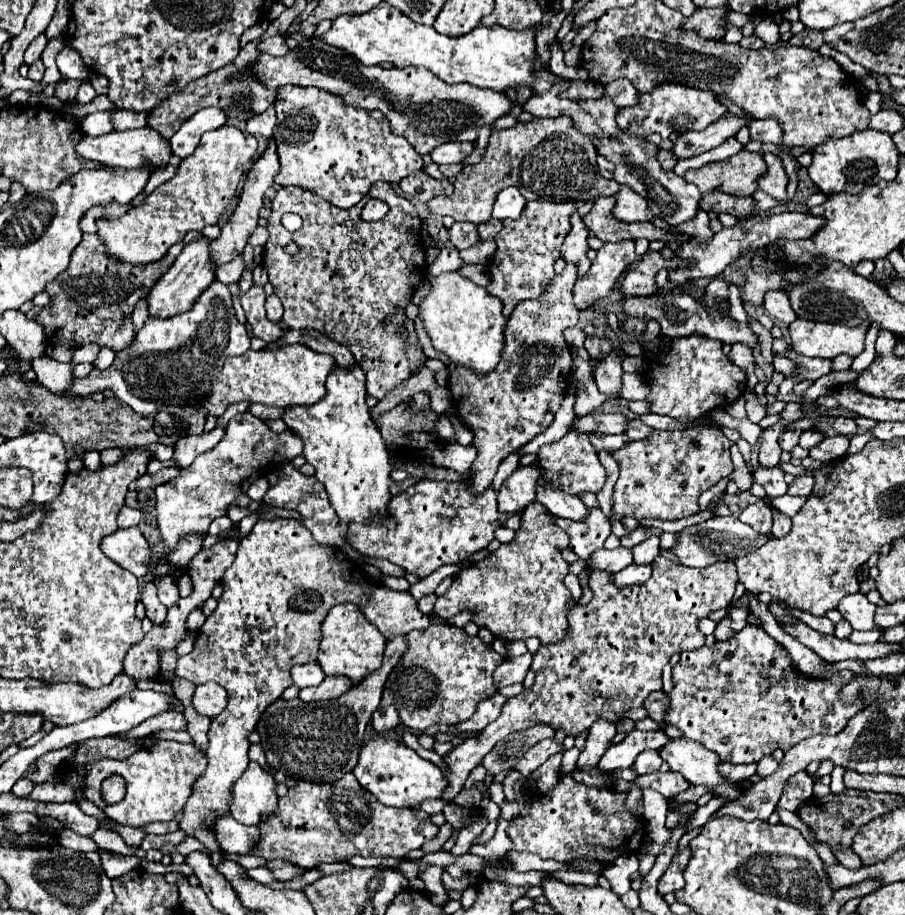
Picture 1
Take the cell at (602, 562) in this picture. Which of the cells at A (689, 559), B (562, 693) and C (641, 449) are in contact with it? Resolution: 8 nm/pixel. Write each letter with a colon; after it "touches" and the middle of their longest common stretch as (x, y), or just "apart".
A: apart
B: touches (602, 570)
C: apart

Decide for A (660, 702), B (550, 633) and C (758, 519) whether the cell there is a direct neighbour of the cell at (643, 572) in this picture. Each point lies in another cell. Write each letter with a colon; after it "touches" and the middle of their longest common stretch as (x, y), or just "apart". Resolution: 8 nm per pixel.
A: apart
B: apart
C: apart

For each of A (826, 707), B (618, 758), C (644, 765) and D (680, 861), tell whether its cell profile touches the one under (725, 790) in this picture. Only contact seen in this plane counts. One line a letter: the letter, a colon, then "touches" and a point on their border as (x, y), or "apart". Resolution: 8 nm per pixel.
A: touches (703, 746)
B: touches (664, 743)
C: touches (659, 755)
D: apart

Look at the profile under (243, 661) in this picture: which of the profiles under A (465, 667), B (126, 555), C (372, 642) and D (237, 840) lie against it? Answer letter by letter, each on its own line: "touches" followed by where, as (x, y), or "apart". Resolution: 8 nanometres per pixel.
A: touches (418, 630)
B: apart
C: touches (364, 616)
D: touches (214, 833)

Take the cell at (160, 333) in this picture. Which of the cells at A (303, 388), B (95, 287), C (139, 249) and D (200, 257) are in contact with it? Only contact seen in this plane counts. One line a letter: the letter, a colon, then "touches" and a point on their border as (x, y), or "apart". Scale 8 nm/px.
A: touches (218, 374)
B: touches (129, 346)
C: apart
D: touches (185, 310)

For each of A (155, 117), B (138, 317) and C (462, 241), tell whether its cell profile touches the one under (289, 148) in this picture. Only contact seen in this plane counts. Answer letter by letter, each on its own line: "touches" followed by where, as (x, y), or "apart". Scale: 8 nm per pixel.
A: touches (275, 96)
B: apart
C: apart

